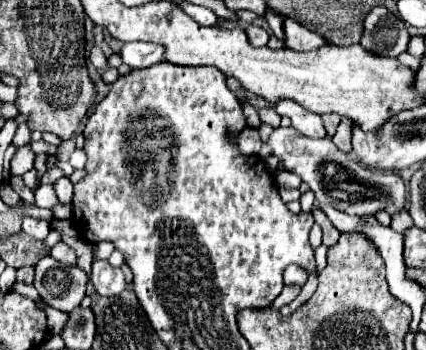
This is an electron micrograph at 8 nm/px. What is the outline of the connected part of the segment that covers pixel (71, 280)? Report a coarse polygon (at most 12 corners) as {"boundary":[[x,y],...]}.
{"boundary":[[45,255],[33,285],[47,305],[73,311],[87,273]]}

